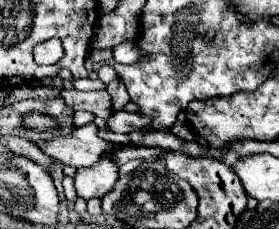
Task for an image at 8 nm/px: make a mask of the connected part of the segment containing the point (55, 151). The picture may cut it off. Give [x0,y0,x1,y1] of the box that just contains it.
[37,123,167,167]

